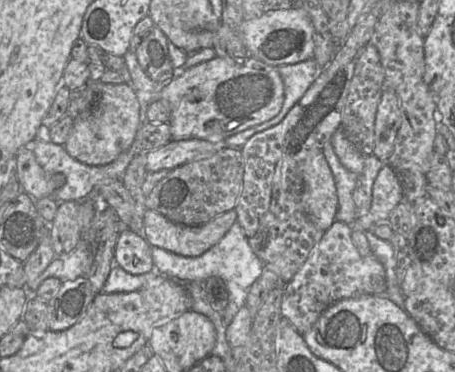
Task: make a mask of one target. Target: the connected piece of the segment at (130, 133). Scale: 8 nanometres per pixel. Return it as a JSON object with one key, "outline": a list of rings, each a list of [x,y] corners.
{"outline":[[[89,80],[87,85],[97,95],[96,105],[91,112],[84,112],[73,119],[73,128],[63,146],[72,158],[83,164],[106,165],[126,152],[134,142],[141,126],[140,104],[133,88],[127,83],[107,84]]]}

